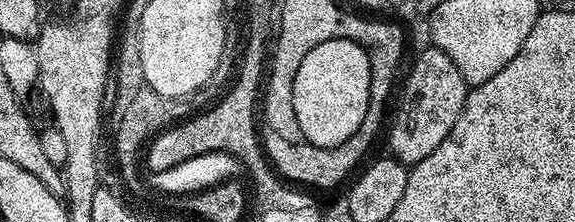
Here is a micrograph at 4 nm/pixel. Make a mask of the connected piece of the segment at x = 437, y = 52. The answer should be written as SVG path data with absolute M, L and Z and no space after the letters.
M434 47L416 59L407 73L407 82L403 85L403 98L399 101L399 110L395 118L390 118L391 134L387 141L391 144L390 156L408 167L421 163L425 155L433 155L441 143L445 143L445 135L453 131L453 123L457 123L457 115L461 115L461 107L465 107L465 99L469 92L466 79L457 71L457 63L445 55L445 51Z

